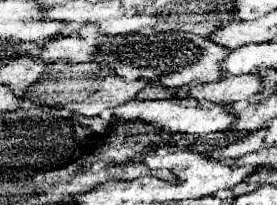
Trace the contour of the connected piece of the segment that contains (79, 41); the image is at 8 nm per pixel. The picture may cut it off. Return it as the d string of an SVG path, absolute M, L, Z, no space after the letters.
M84 25L70 35L58 35L44 43L40 57L48 63L54 61L70 61L70 63L86 63L92 61L94 49L98 49L98 41L102 39L96 25Z

